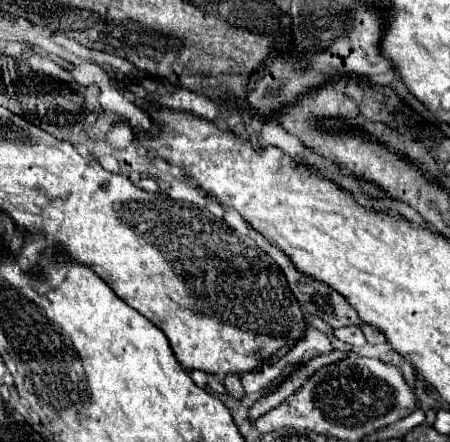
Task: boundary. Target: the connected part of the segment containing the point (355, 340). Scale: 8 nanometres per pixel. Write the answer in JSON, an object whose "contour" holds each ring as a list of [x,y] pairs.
{"contour":[[[344,327],[344,329],[336,329],[334,335],[344,341],[344,343],[350,343],[354,349],[358,347],[364,347],[366,345],[366,339],[362,335],[362,331],[358,327]]]}

